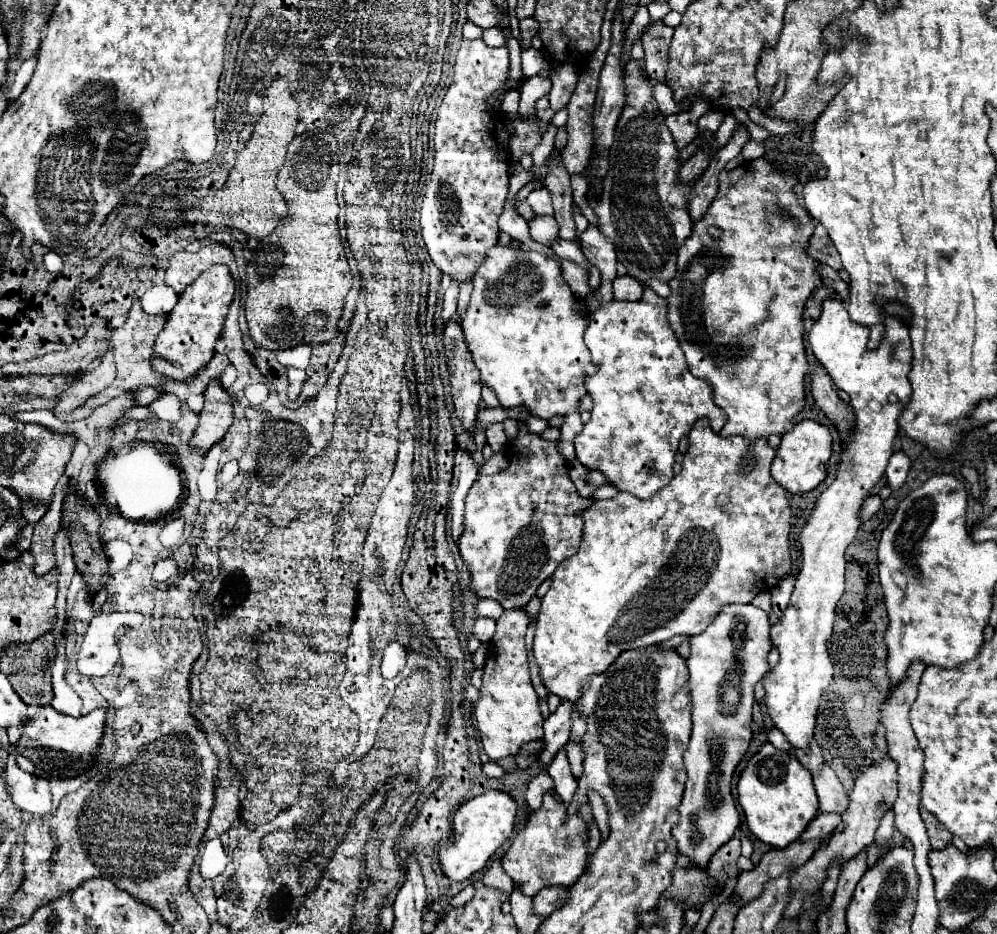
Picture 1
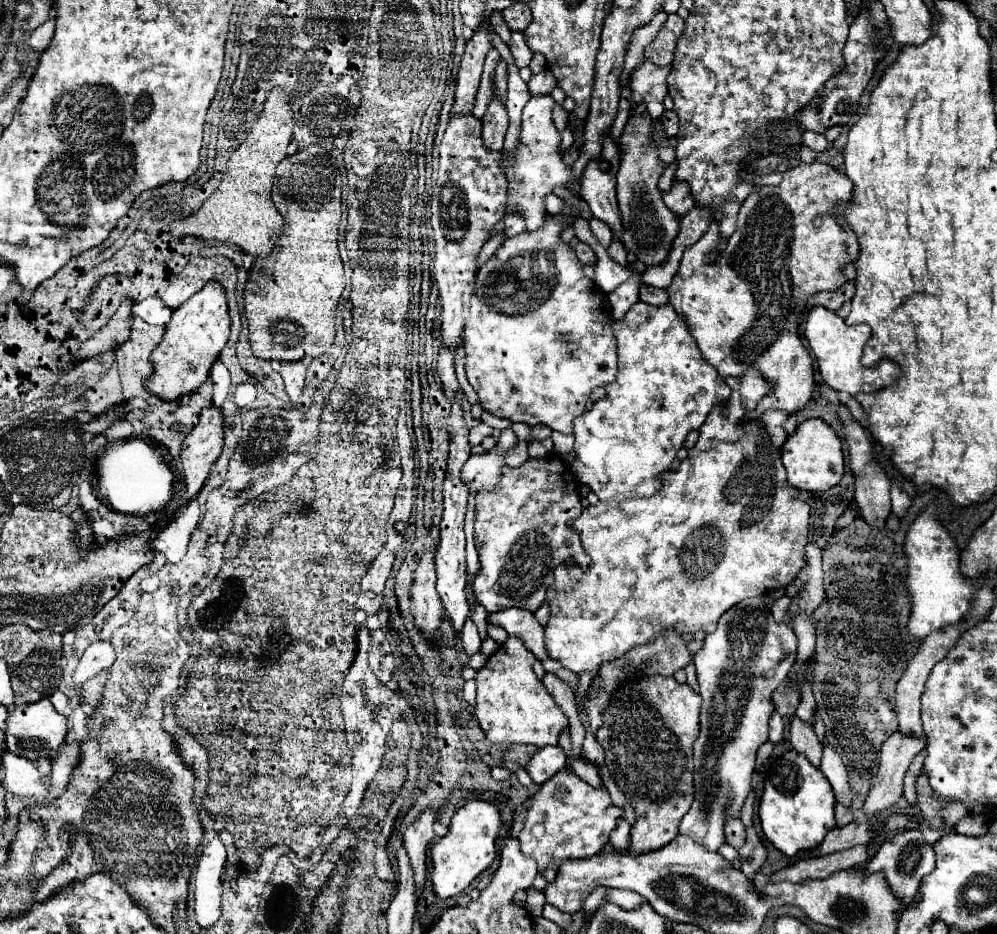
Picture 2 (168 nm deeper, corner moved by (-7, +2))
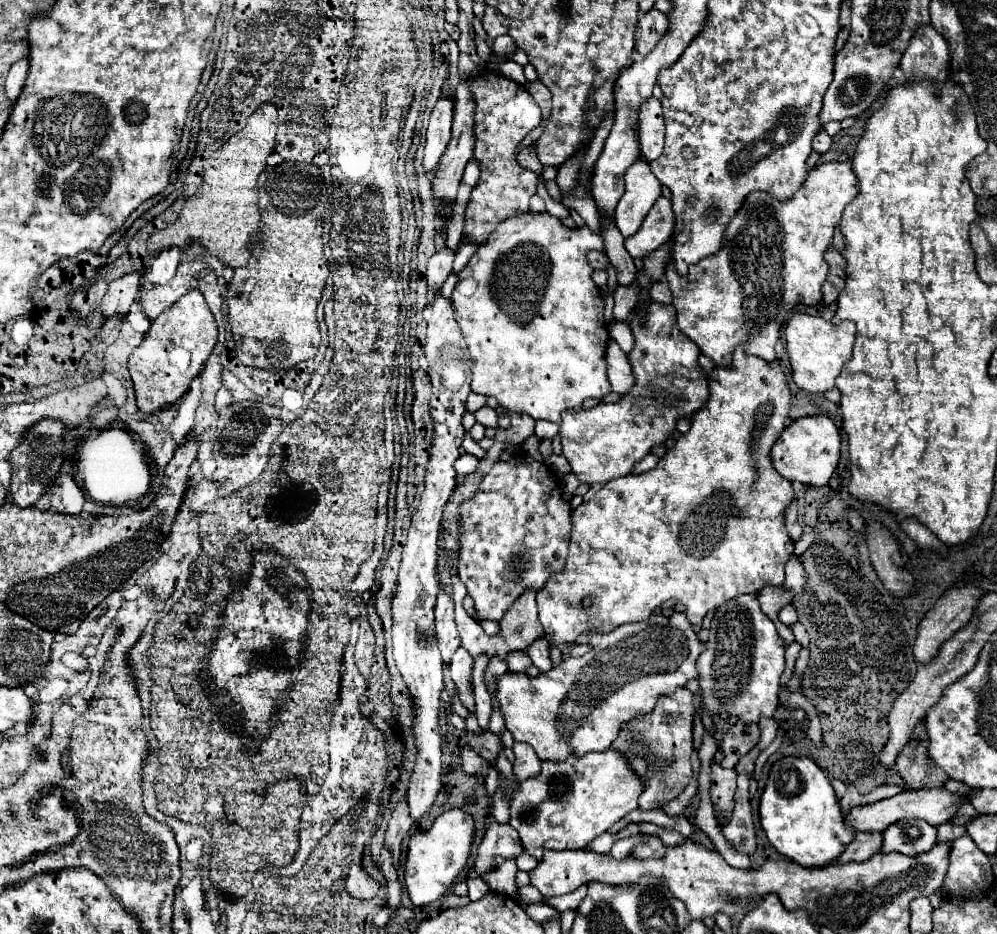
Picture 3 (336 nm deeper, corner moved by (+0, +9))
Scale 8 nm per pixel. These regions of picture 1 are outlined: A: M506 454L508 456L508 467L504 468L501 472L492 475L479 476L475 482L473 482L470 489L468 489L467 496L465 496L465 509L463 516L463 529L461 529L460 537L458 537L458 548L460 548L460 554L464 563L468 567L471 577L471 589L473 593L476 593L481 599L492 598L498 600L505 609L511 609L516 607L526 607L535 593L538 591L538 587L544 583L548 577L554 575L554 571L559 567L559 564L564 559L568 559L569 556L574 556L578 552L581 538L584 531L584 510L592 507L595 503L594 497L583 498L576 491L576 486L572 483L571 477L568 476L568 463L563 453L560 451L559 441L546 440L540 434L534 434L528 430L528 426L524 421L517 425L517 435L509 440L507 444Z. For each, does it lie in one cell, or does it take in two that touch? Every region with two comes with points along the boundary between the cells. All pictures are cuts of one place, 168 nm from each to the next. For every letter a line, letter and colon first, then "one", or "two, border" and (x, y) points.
A: one

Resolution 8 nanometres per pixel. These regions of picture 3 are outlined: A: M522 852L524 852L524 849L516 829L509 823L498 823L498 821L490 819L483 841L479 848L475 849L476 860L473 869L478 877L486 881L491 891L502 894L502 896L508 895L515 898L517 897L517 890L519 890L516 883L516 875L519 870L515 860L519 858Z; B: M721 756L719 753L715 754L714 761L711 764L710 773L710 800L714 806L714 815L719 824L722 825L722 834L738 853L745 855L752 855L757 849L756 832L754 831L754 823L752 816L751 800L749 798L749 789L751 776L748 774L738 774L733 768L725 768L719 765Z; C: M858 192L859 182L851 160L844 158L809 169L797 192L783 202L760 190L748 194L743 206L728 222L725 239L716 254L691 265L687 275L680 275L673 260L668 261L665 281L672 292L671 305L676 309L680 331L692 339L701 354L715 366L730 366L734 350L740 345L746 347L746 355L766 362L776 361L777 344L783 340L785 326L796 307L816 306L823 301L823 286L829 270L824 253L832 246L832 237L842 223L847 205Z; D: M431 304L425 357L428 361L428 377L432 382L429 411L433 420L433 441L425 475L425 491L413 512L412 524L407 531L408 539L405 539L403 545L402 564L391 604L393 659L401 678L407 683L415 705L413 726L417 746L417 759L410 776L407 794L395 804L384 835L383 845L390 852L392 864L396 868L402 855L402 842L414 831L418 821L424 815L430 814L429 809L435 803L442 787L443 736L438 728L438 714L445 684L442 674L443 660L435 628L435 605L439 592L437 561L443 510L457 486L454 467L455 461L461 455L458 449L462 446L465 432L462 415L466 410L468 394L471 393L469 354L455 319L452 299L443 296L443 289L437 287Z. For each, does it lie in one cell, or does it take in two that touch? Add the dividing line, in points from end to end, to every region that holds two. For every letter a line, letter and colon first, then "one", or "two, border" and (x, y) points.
A: two, border (514, 860), (504, 860), (481, 877)
B: two, border (739, 774), (736, 777), (736, 788), (733, 794), (734, 808), (728, 821), (722, 825)
C: one
D: two, border (406, 798), (408, 815), (416, 825)

